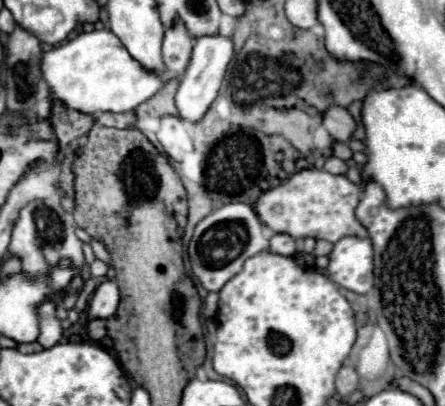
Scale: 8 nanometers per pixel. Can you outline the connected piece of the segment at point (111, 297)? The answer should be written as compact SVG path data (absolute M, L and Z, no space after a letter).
M116 280L102 282L94 290L92 300L88 304L88 320L96 320L96 318L106 320L106 318L110 318L116 312L118 302L120 302L120 292L118 292Z

